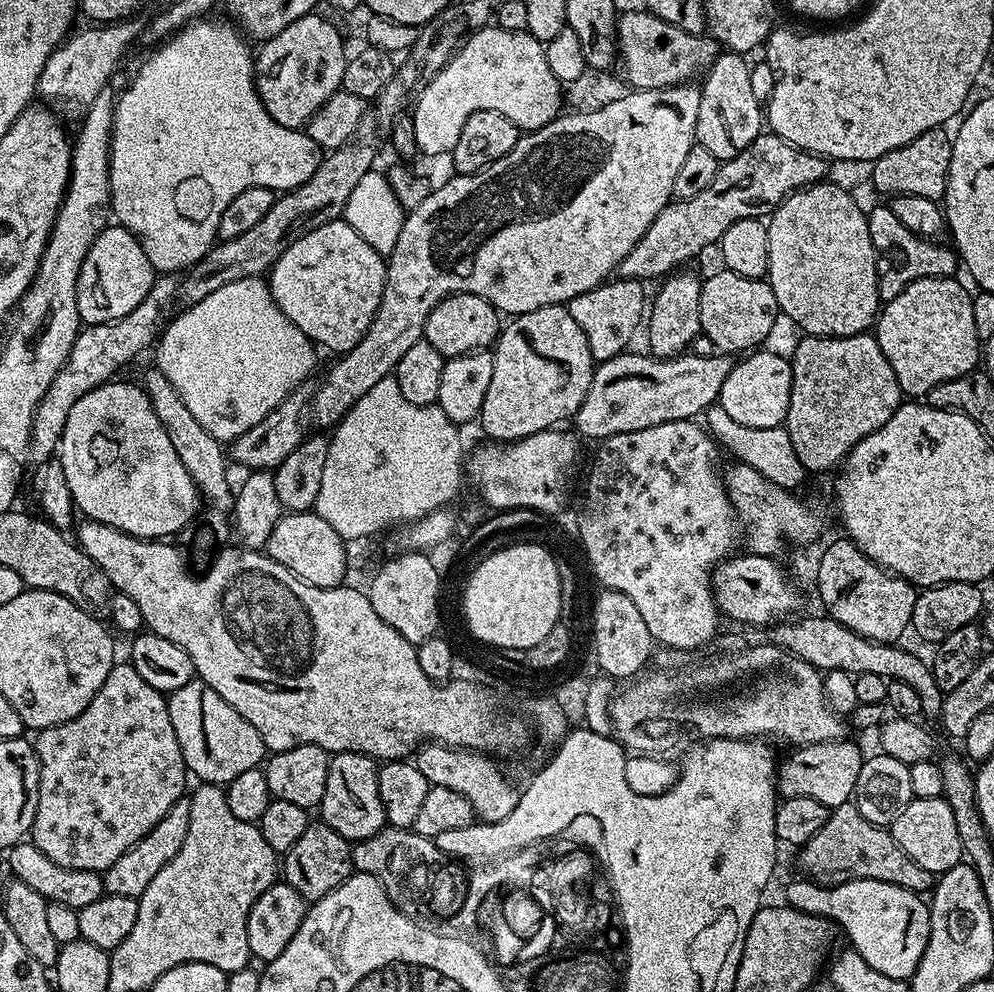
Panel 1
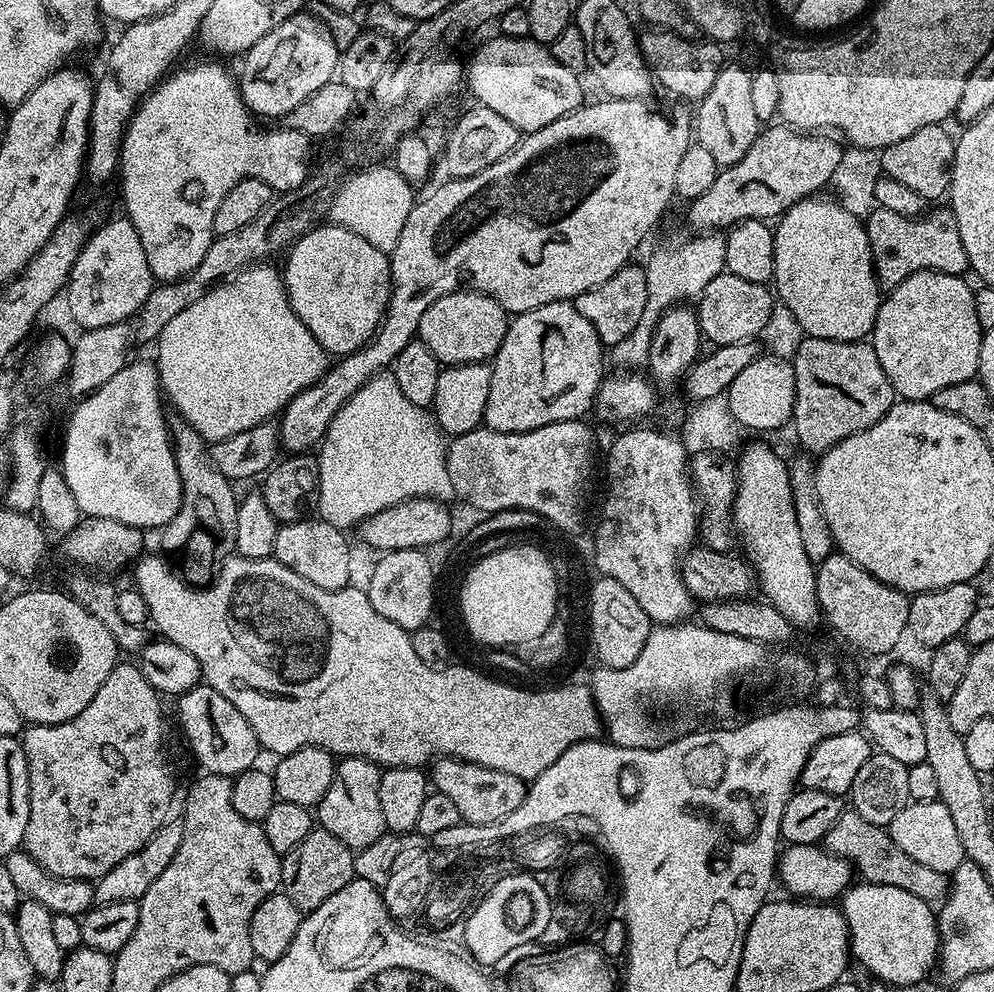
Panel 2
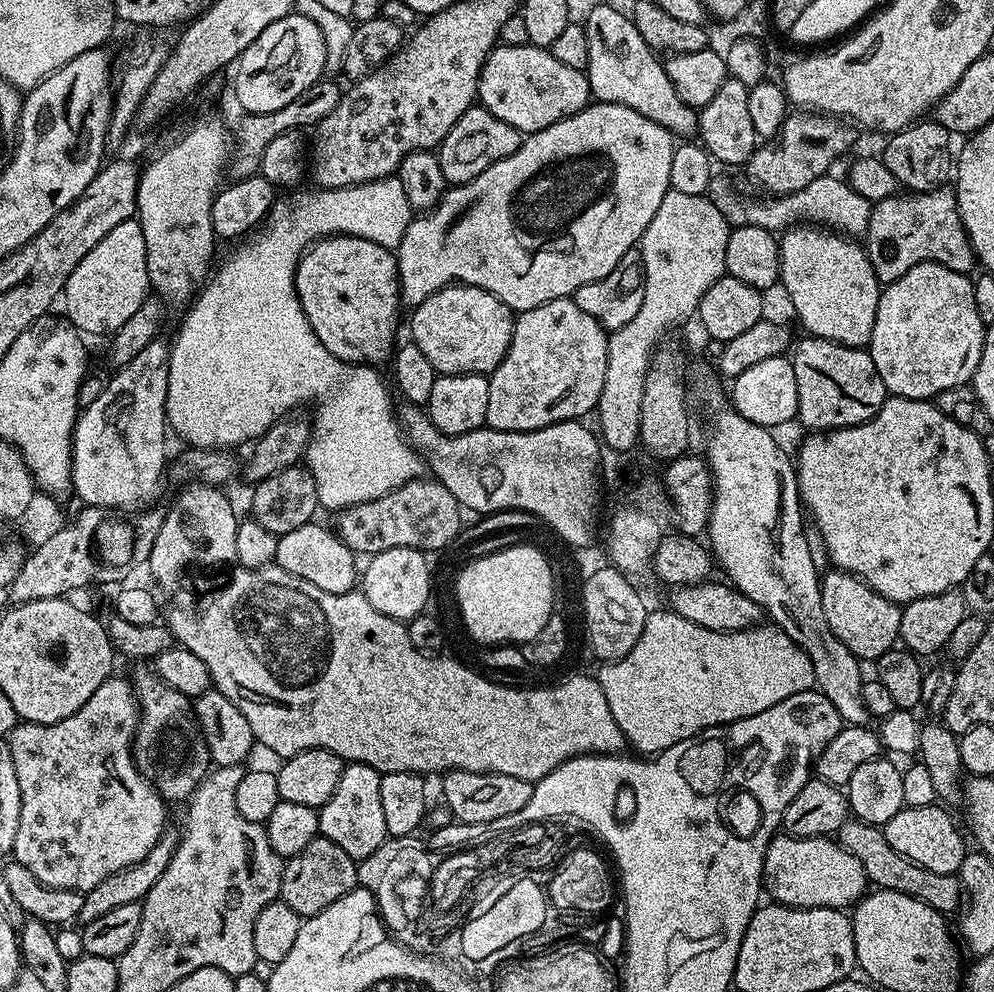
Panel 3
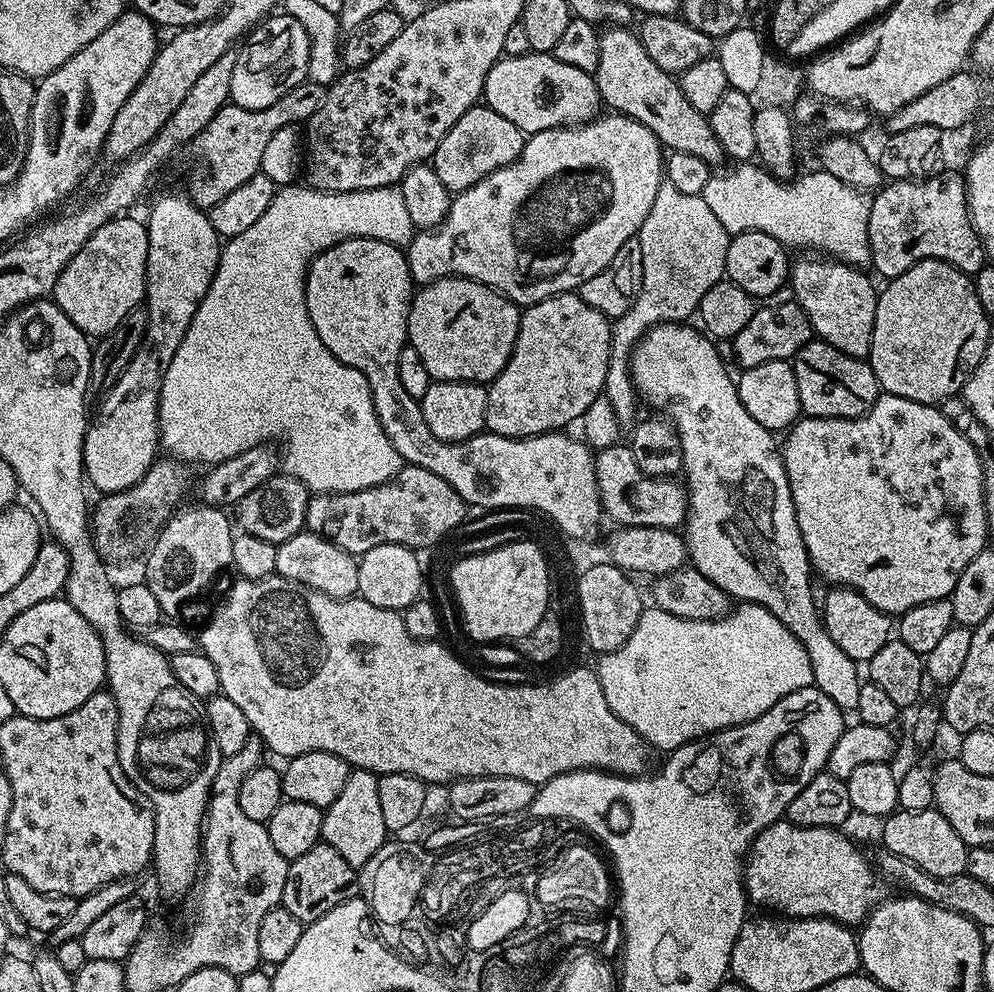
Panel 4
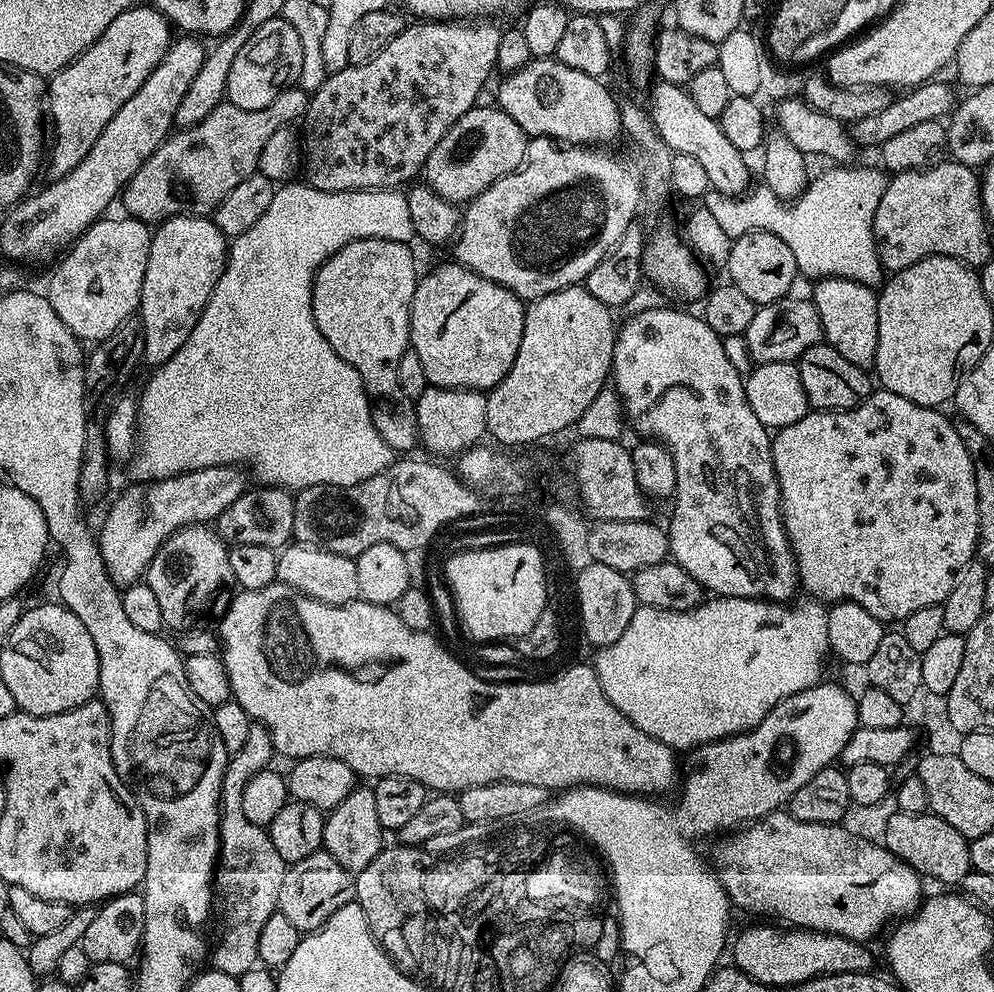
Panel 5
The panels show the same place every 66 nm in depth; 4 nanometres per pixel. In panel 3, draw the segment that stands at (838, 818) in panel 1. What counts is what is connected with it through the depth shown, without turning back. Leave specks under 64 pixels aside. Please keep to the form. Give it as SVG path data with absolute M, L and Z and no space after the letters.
M852 818L844 824L838 833L838 843L842 845L858 862L862 862L864 873L869 881L877 889L885 892L901 892L926 906L930 906L936 912L949 914L962 904L962 889L960 877L956 874L934 874L934 870L926 870L910 858L898 854L890 842L886 842L883 831L875 824L865 824L863 821Z

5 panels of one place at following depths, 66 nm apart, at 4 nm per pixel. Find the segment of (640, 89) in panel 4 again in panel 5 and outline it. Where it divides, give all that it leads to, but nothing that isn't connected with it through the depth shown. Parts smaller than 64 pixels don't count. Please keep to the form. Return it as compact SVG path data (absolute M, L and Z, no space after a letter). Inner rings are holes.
M656 82L651 85L652 97L646 101L654 126L662 141L666 142L674 154L688 154L699 161L706 170L709 189L723 196L739 196L749 191L753 183L752 172L748 169L749 157L733 146L722 134L719 120L710 118L694 103L691 91L679 84ZM656 84L656 85L655 85ZM653 87L653 88L652 88ZM749 183L749 184L748 184Z

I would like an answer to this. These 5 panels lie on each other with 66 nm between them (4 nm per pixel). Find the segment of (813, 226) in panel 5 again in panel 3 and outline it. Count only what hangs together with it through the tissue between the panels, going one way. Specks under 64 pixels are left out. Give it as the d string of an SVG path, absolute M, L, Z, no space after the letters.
M836 174L814 178L814 182L810 182L810 186L789 196L748 198L752 200L739 200L728 189L726 181L716 178L711 183L710 199L732 226L749 224L765 228L767 232L773 234L783 233L793 222L807 222L812 226L827 226L849 238L860 238L868 230L872 213L870 201L862 198L862 194L855 192L847 179L839 180Z

